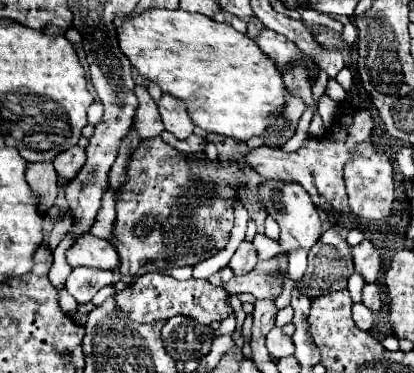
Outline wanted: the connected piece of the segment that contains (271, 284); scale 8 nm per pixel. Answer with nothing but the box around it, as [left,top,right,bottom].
[224,257,284,299]

